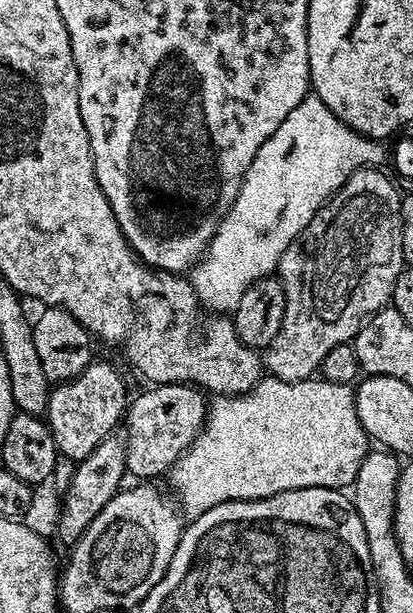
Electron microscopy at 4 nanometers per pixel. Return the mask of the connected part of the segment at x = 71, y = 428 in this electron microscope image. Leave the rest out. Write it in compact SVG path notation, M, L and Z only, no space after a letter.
M93 360L78 377L59 383L52 391L46 415L57 451L63 457L65 454L72 458L73 463L90 456L90 452L94 452L94 448L98 448L98 444L102 444L102 440L115 431L112 429L121 425L129 401L130 393L124 387L123 380L116 375L115 368L100 360Z

